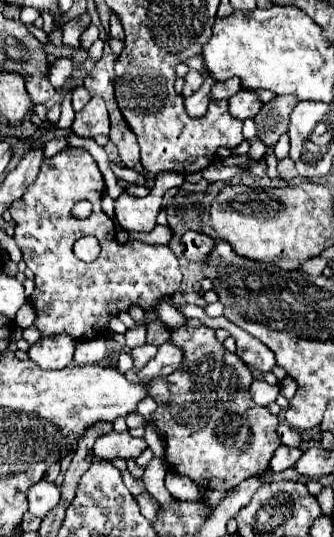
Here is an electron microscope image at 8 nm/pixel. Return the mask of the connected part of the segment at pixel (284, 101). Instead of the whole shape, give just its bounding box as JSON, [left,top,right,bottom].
[256,95,298,147]

